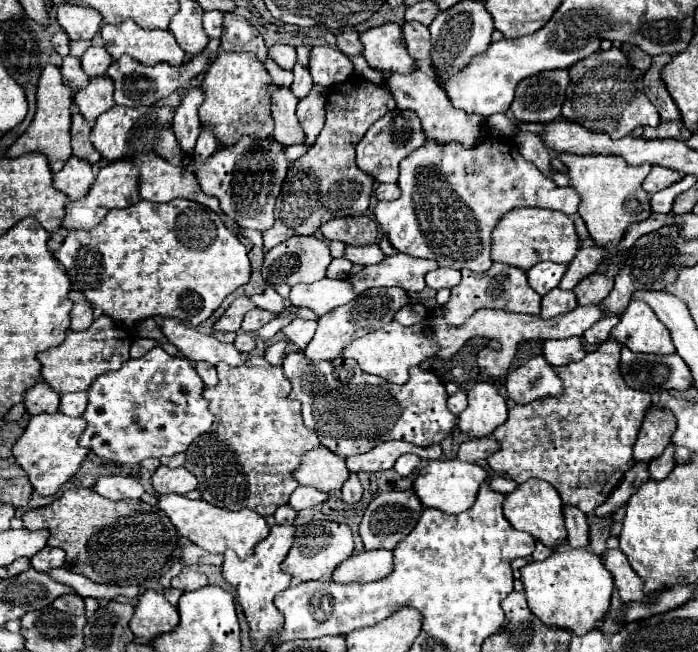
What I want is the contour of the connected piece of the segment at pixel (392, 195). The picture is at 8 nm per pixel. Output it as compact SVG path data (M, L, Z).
M379 185L377 189L375 189L375 195L377 195L377 199L379 201L383 201L383 199L397 199L399 197L399 187L397 185Z

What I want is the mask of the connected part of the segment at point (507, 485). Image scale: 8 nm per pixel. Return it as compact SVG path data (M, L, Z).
M493 477L493 479L489 479L489 485L497 493L511 493L517 487L517 483L513 479L505 479L505 477Z

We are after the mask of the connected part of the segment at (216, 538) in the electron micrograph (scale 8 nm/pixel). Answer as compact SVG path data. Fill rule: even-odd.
M157 495L157 507L171 519L171 523L177 527L177 531L199 545L201 549L209 553L225 553L225 549L233 549L241 559L249 557L253 553L253 547L269 535L269 525L265 519L251 509L241 509L241 511L227 511L215 505L209 505L207 501L193 501L183 495Z

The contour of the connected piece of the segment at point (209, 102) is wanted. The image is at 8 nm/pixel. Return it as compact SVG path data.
M219 51L205 73L203 89L205 101L199 107L199 119L203 125L215 131L219 145L233 145L245 133L257 139L271 137L273 133L271 95L275 93L277 85L273 83L269 71L253 53Z

